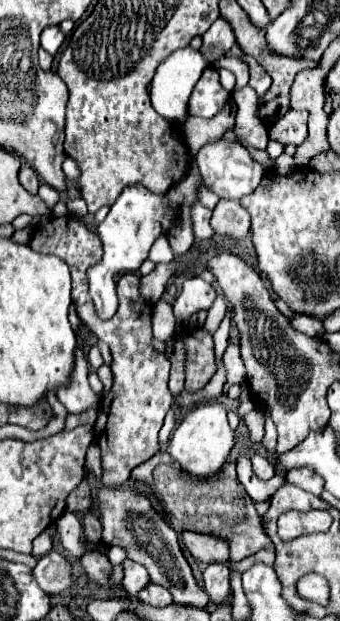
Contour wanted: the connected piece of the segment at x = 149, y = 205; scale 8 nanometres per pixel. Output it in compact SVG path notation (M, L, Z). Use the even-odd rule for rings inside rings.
M131 184L121 192L117 202L111 206L107 218L97 228L97 234L101 238L103 250L105 250L103 258L101 258L101 262L89 266L89 270L87 270L91 298L97 308L97 314L101 318L111 318L117 310L117 294L115 294L113 278L123 272L139 270L139 266L147 258L149 248L155 242L155 238L169 232L175 216L177 214L169 204L167 194L155 194L149 188L145 188L143 184Z

